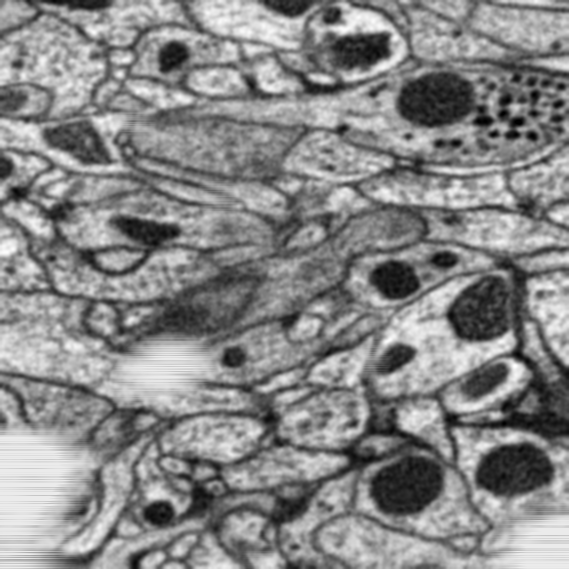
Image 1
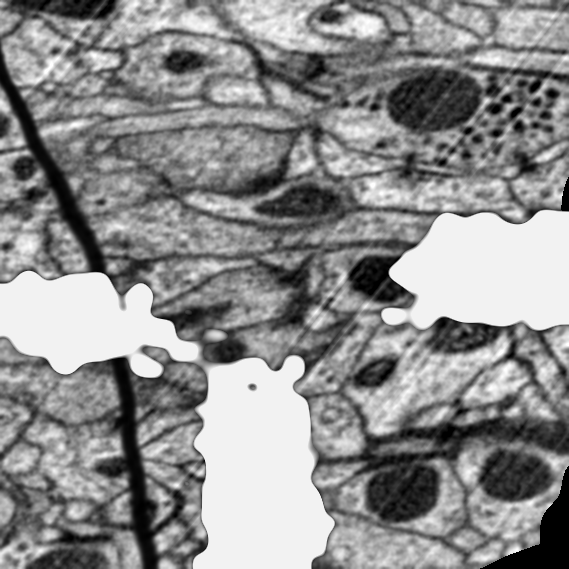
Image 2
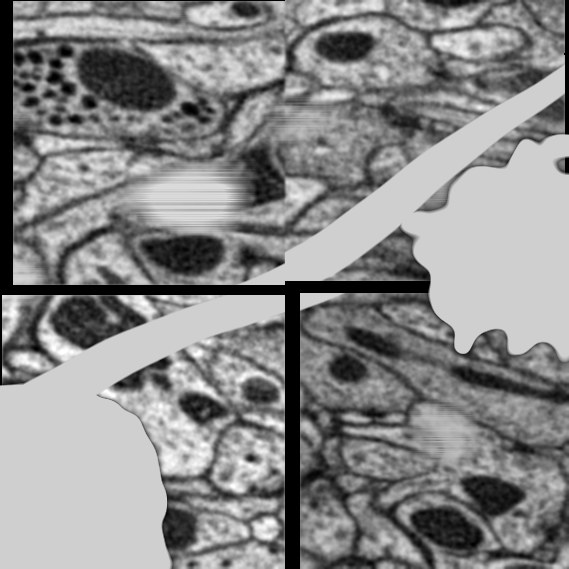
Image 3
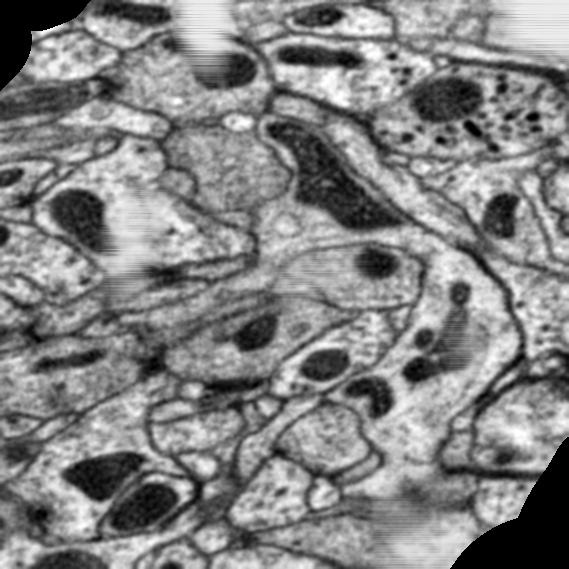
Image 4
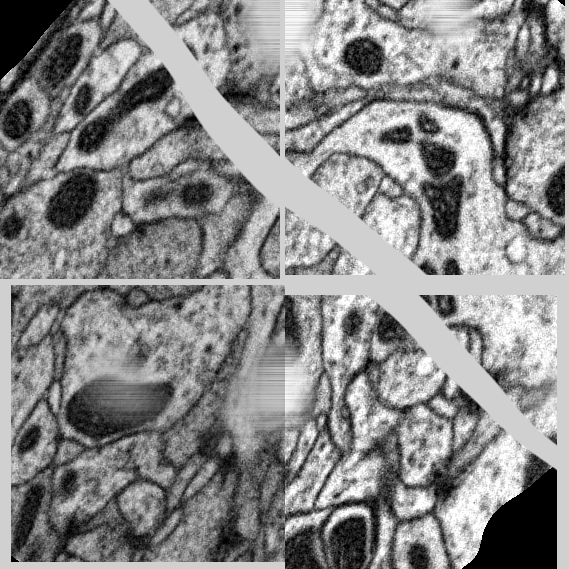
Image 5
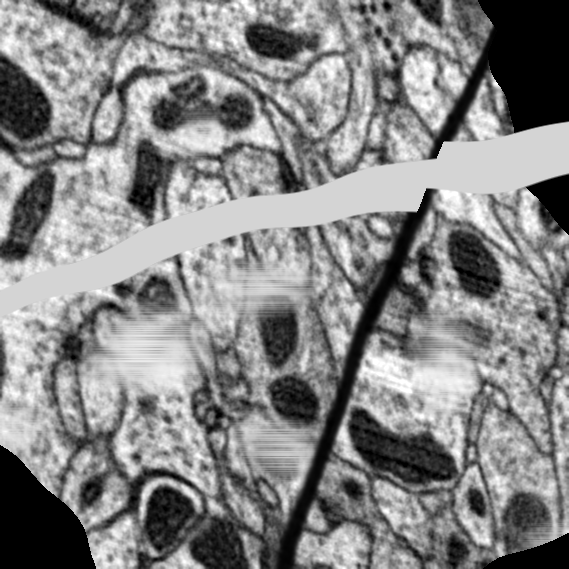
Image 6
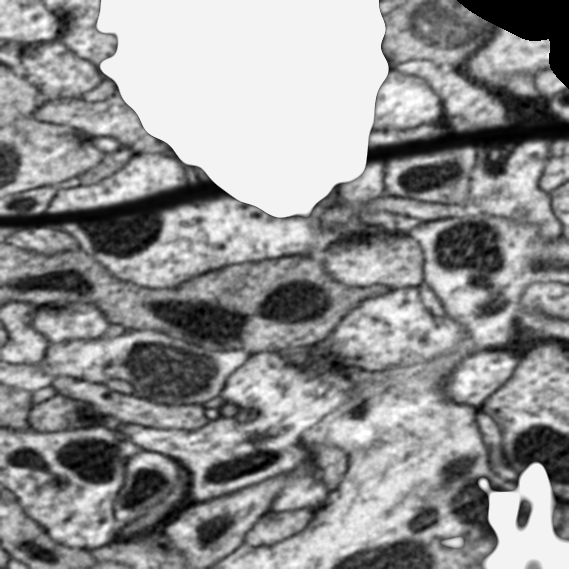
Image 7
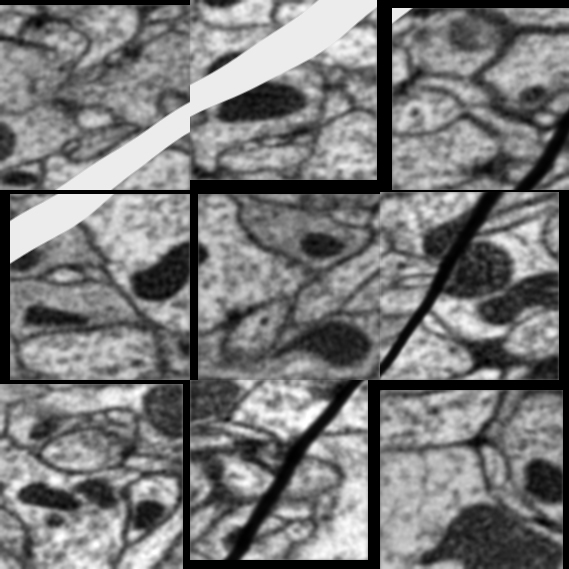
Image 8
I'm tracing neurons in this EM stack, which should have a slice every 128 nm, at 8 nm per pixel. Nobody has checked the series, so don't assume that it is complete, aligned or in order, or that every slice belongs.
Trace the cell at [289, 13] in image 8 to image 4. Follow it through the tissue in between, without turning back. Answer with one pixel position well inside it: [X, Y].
[355, 21]

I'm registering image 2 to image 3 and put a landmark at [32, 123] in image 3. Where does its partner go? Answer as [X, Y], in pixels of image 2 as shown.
[527, 154]

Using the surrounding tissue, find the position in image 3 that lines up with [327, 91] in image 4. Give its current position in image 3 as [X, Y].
[249, 84]

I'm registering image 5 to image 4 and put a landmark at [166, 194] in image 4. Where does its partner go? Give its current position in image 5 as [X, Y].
[139, 324]

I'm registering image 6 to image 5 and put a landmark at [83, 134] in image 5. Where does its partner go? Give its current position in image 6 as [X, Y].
[487, 200]

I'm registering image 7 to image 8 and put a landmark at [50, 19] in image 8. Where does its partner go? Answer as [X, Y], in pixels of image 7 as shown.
[56, 41]

